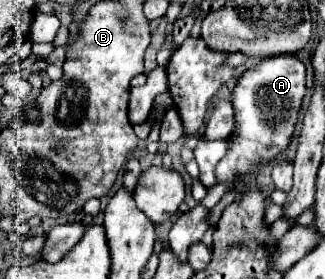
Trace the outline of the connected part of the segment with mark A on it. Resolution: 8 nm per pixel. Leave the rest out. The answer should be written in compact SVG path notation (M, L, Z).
M278 55L262 59L254 69L248 69L238 79L234 91L232 91L232 107L234 107L234 135L230 135L228 151L222 157L222 161L216 167L216 183L232 183L236 189L236 199L242 201L242 197L252 189L252 185L246 185L248 175L256 175L266 163L274 161L280 153L284 153L290 145L290 137L294 133L294 127L298 123L298 111L302 105L306 93L306 67L300 59L294 55Z

